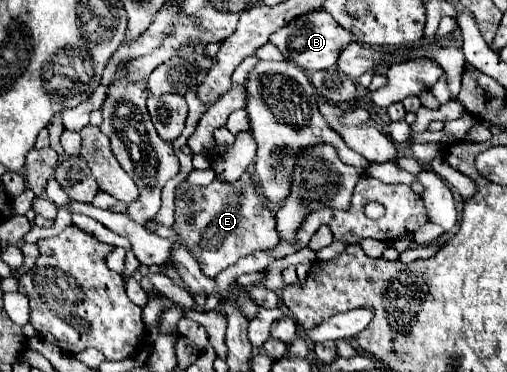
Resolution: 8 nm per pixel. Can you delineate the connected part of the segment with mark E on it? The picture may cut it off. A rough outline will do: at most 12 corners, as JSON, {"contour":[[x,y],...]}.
{"contour":[[248,173],[184,181],[172,229],[204,275],[270,251],[276,217]]}

